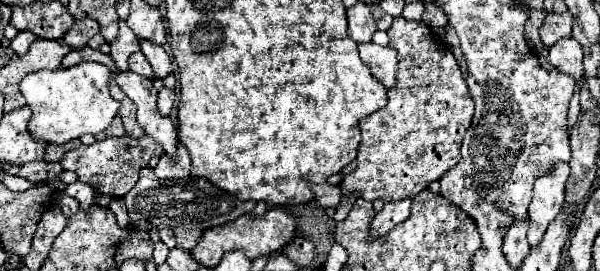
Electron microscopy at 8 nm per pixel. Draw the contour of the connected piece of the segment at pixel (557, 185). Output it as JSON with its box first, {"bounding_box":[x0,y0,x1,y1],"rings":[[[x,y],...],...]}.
{"bounding_box":[527,163,569,247],"rings":[[[557,163],[547,175],[543,175],[535,181],[533,199],[529,205],[531,225],[529,225],[529,233],[527,233],[527,241],[531,247],[539,245],[549,223],[559,215],[559,211],[565,203],[567,177],[569,177],[569,165]]]}

